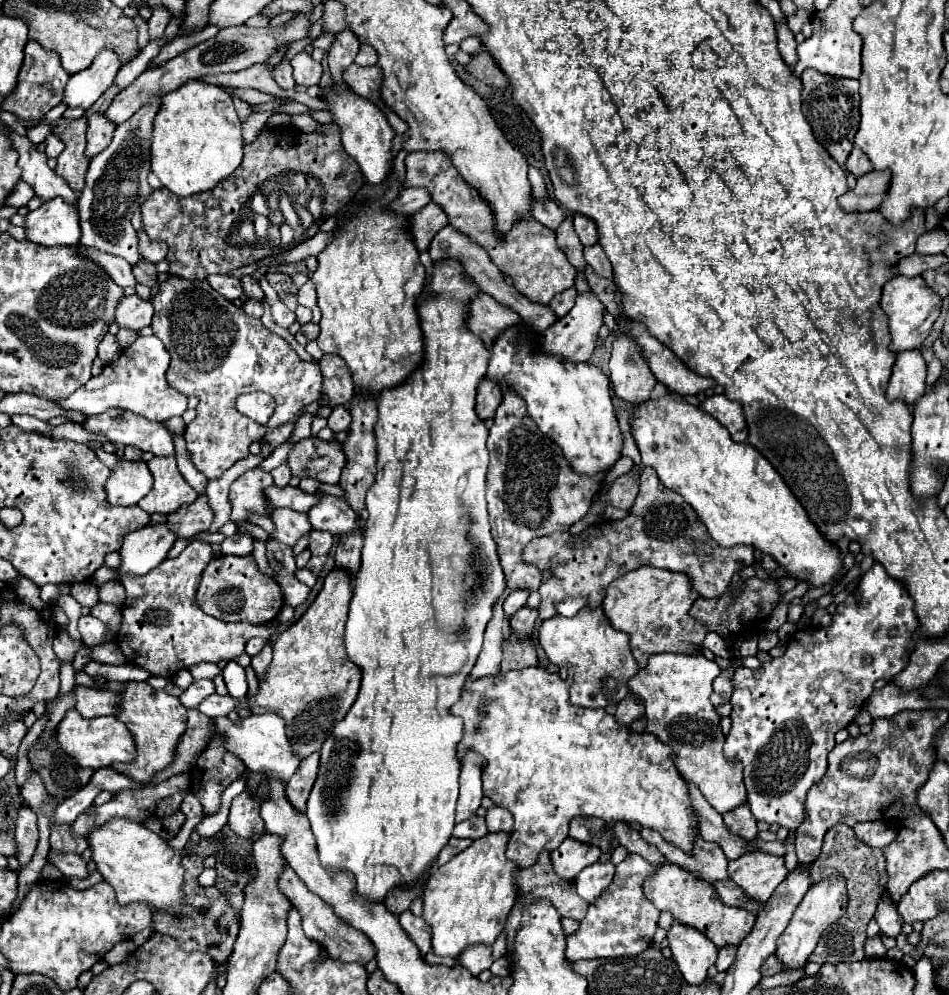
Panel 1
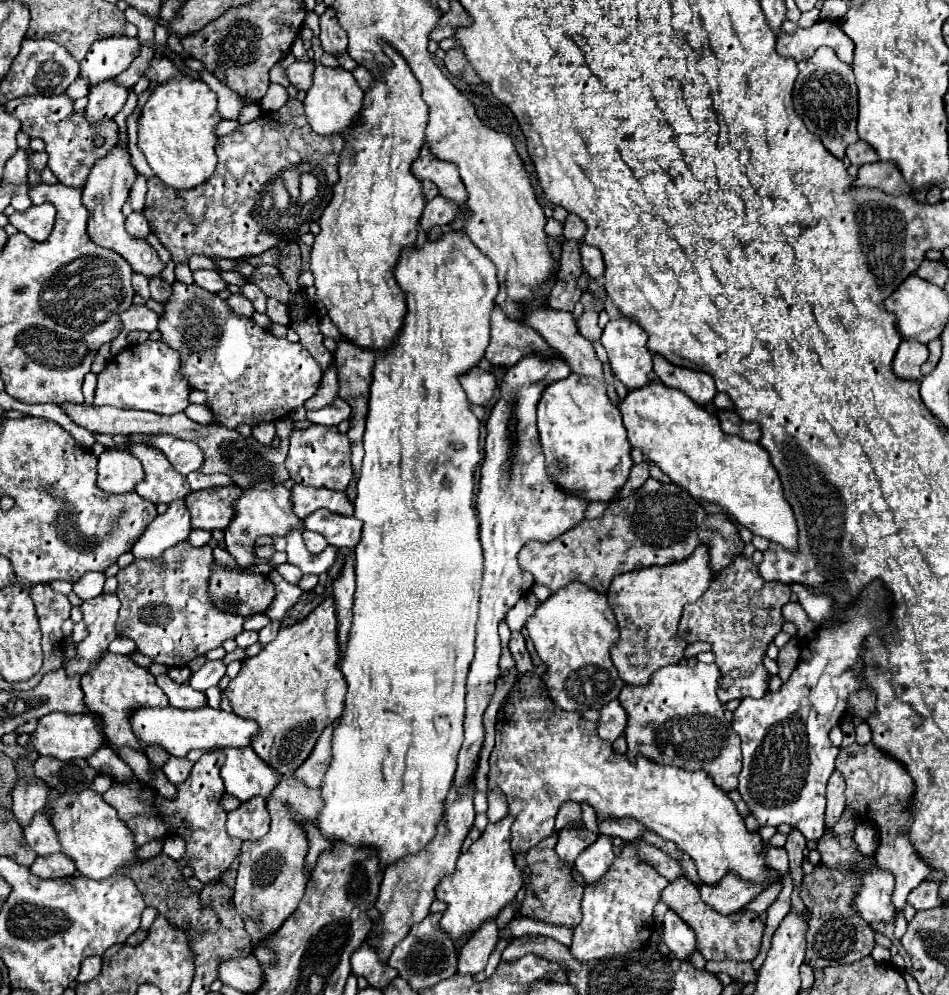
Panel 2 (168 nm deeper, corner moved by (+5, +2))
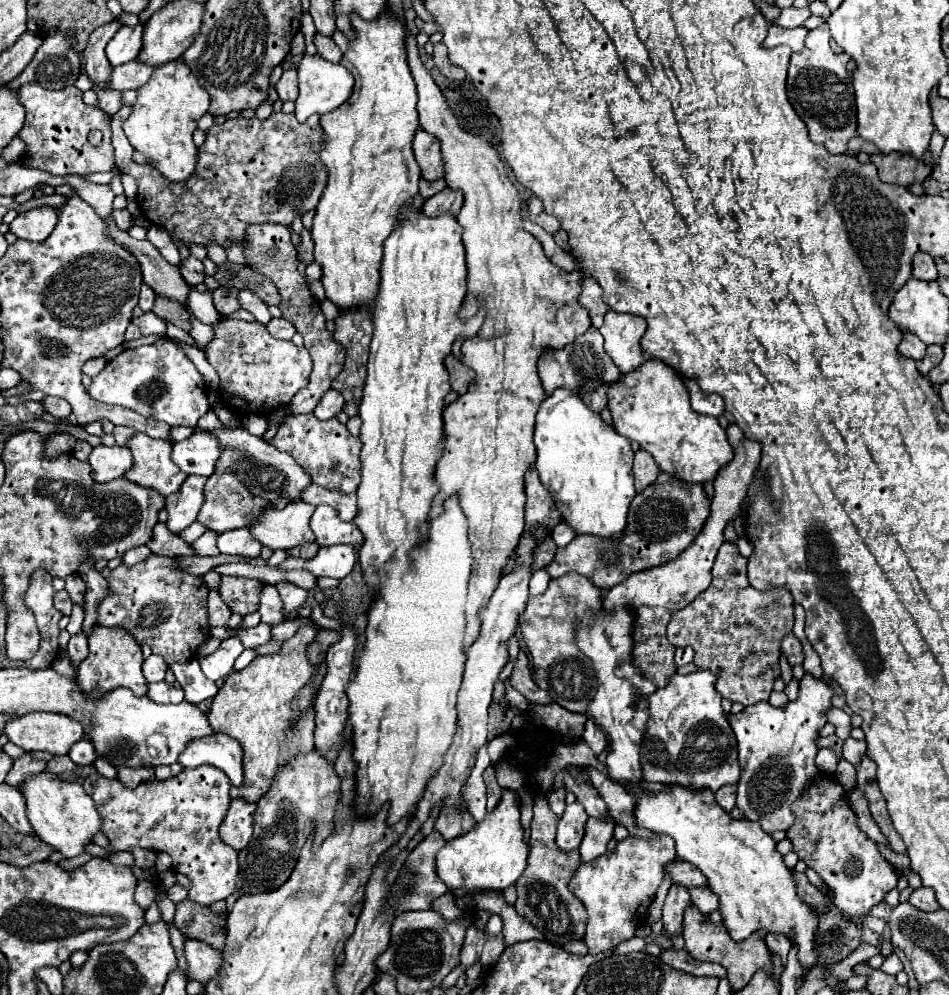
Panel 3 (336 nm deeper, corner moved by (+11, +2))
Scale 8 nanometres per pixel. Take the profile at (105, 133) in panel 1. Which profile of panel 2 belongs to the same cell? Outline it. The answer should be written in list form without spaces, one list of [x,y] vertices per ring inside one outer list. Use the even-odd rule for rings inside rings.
[[[109,80],[105,84],[97,84],[97,88],[91,88],[87,98],[89,102],[85,108],[85,118],[89,124],[97,126],[105,120],[111,120],[123,108],[127,100],[127,88],[121,88]]]

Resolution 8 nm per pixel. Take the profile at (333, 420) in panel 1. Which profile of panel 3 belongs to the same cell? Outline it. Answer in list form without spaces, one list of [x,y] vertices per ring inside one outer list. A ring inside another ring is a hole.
[[[329,388],[329,390],[323,394],[323,398],[319,400],[319,404],[317,404],[317,408],[315,408],[315,416],[317,416],[319,420],[335,418],[335,416],[343,410],[343,404],[345,404],[343,396],[341,396],[337,390]]]

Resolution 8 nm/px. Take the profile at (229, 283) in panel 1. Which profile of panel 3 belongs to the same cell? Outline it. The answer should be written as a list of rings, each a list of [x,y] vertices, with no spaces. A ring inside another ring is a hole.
[[[189,256],[187,260],[183,260],[179,264],[179,272],[183,276],[183,280],[189,284],[189,286],[197,286],[205,280],[205,272],[203,272],[203,264],[201,260],[197,260],[195,256]]]

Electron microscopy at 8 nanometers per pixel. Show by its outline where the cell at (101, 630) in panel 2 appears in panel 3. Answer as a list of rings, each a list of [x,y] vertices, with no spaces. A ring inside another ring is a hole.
[[[85,560],[79,566],[79,576],[87,584],[87,608],[85,608],[85,622],[83,622],[83,634],[87,634],[97,622],[97,604],[107,594],[107,580],[101,576],[101,572],[95,570],[91,560]]]

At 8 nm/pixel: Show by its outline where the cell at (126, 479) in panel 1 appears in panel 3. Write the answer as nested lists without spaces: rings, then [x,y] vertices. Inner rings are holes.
[[[97,446],[89,454],[87,462],[93,468],[93,480],[97,482],[111,482],[121,478],[133,464],[131,452],[125,446]]]

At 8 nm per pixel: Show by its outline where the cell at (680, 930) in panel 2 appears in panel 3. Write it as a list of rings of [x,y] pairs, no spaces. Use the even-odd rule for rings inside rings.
[[[673,884],[667,892],[665,906],[663,906],[663,924],[665,932],[669,934],[679,934],[681,924],[683,924],[683,914],[691,906],[691,896],[685,886]]]

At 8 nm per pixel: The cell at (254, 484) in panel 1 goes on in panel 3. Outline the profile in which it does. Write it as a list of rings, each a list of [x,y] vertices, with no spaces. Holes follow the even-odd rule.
[[[305,502],[287,504],[283,510],[267,508],[263,520],[251,526],[251,534],[271,550],[291,550],[295,546],[315,542],[315,534],[309,526],[309,520],[315,512],[315,506]]]

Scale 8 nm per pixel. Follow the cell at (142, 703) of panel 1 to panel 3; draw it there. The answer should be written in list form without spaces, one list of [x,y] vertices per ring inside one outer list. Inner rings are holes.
[[[95,624],[91,632],[87,634],[89,638],[89,656],[79,664],[77,668],[77,682],[83,688],[83,692],[91,692],[93,688],[99,688],[101,692],[125,686],[131,688],[135,694],[145,696],[147,694],[147,680],[141,672],[143,664],[143,654],[139,642],[123,628],[105,628]]]

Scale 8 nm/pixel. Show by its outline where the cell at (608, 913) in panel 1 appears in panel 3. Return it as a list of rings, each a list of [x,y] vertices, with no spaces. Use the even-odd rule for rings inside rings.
[[[655,834],[651,840],[629,836],[617,842],[613,852],[605,852],[591,862],[579,864],[571,876],[569,888],[589,912],[585,934],[589,954],[613,950],[617,944],[635,936],[649,904],[655,900],[655,890],[663,880],[663,866],[675,858],[673,838],[667,834]]]

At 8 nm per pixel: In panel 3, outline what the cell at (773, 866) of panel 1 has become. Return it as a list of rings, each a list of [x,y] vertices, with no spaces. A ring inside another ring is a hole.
[[[691,888],[689,894],[691,894],[693,904],[703,914],[711,914],[713,910],[717,910],[717,896],[711,892],[711,888]]]

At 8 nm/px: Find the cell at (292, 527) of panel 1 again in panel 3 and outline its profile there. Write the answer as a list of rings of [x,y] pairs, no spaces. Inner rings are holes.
[[[351,544],[320,547],[313,560],[291,560],[287,558],[279,568],[303,568],[313,572],[315,576],[331,576],[331,578],[345,578],[353,572],[357,564],[357,552]]]

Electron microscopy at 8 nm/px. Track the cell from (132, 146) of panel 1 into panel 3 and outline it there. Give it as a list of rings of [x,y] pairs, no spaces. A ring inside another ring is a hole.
[[[107,220],[105,224],[107,224],[107,230],[113,236],[113,240],[119,240],[139,260],[139,264],[143,268],[143,280],[147,286],[151,286],[155,290],[155,294],[175,300],[179,304],[187,304],[191,286],[179,276],[177,266],[169,264],[151,242],[133,240],[127,232],[119,230],[113,220]]]

